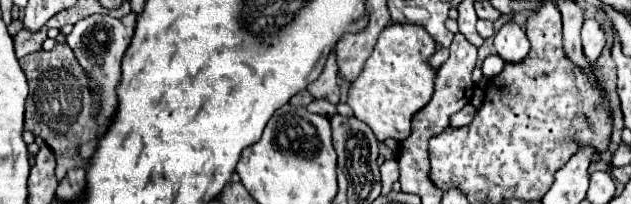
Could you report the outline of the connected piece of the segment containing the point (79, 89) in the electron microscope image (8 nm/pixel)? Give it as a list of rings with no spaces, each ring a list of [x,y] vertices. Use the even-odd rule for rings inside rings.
[[[55,44],[51,52],[33,52],[19,60],[21,70],[29,82],[29,96],[25,102],[25,128],[41,136],[57,158],[57,178],[63,180],[71,168],[87,168],[87,160],[79,158],[79,146],[97,134],[93,120],[99,96],[89,92],[89,78],[81,72],[77,58],[67,44]]]

